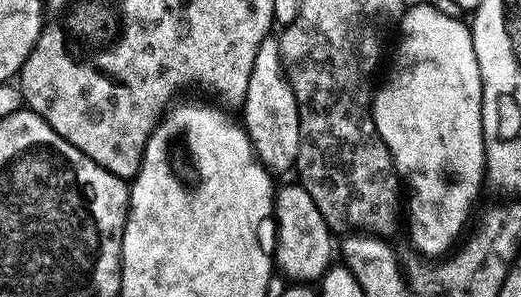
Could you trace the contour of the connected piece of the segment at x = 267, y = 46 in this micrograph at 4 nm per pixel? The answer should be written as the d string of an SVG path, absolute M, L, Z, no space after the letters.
M275 36L265 37L258 47L254 71L250 71L250 87L246 87L243 113L244 131L261 165L273 175L291 170L300 150L300 112L294 91L284 76L284 65L280 62L280 42Z

